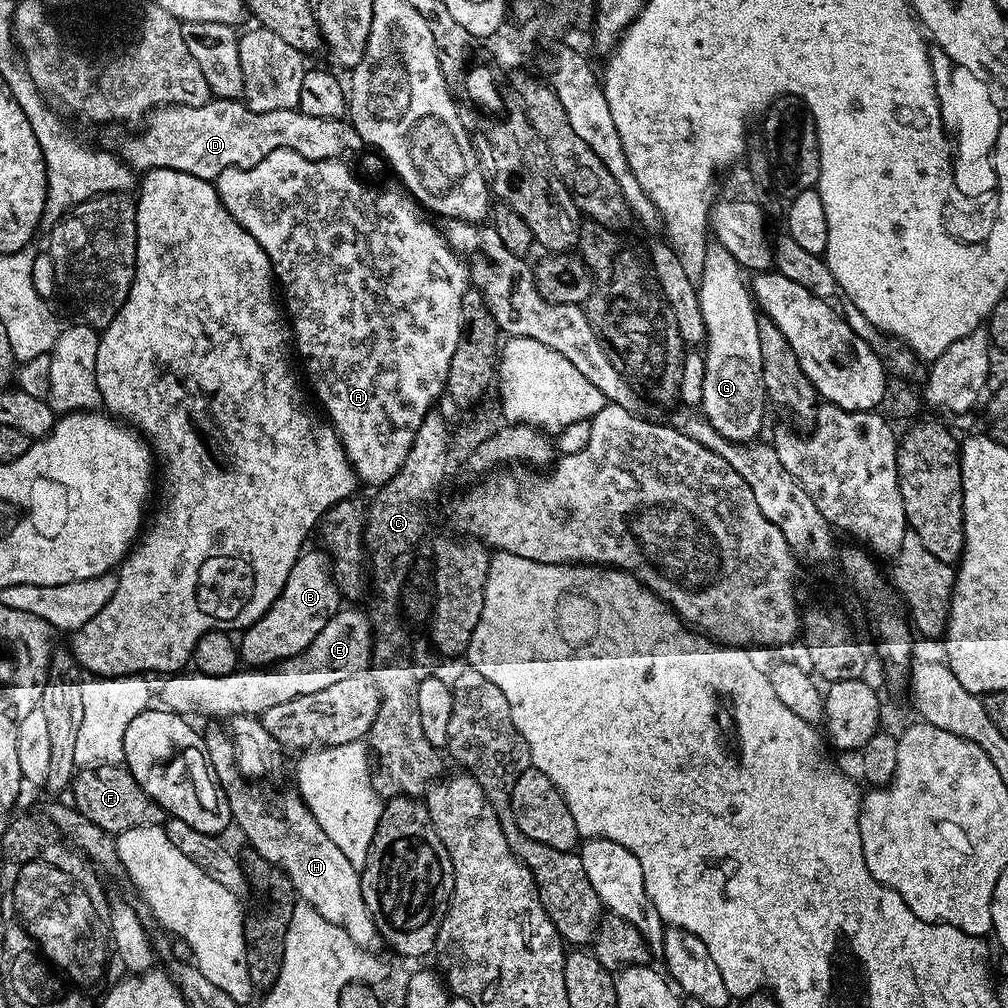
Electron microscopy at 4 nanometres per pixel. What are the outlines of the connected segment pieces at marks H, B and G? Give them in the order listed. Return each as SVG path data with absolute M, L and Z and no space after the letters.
M212 728L209 732L205 731L203 737L214 774L229 802L232 820L236 828L240 827L241 834L252 843L252 852L261 861L288 876L297 897L318 910L322 918L342 926L359 948L376 950L376 947L381 947L380 932L370 918L370 910L366 910L366 902L362 898L360 872L350 866L350 858L346 858L338 846L334 846L332 839L326 838L326 830L318 826L314 814L310 814L302 797L289 790L280 800L278 793L255 788L257 785L251 779L241 776L235 762L232 738L227 731L219 732Z
M305 550L294 562L290 570L290 578L286 578L286 586L269 609L253 624L243 629L238 640L238 656L248 666L271 666L279 661L296 656L330 622L330 618L342 607L340 589L332 579L329 561L323 551Z
M709 243L703 272L696 284L707 330L700 408L718 434L736 443L751 443L759 437L768 399L762 378L762 350L759 349L757 324L759 313L742 275L740 264L725 247Z

